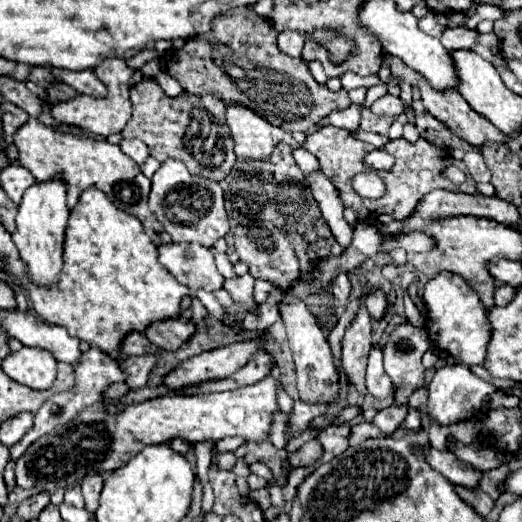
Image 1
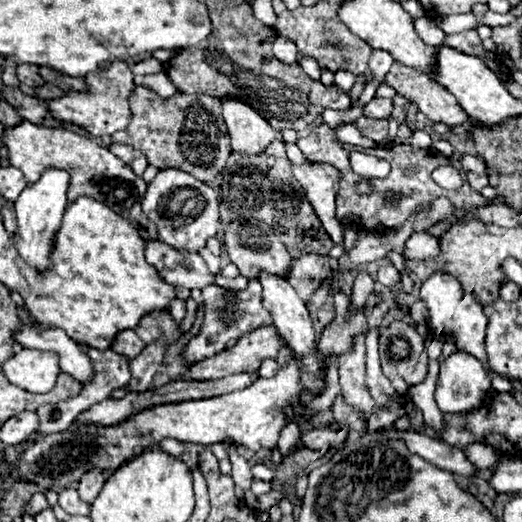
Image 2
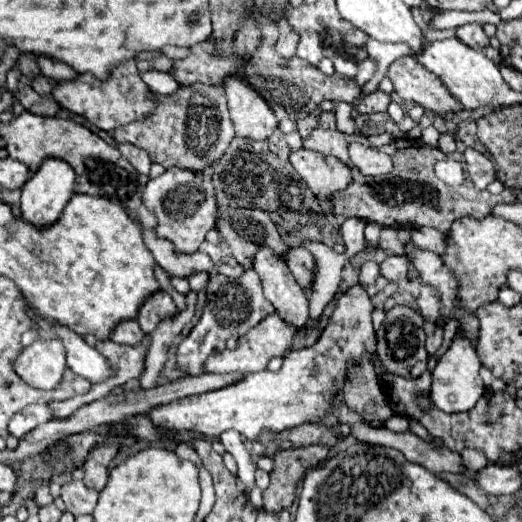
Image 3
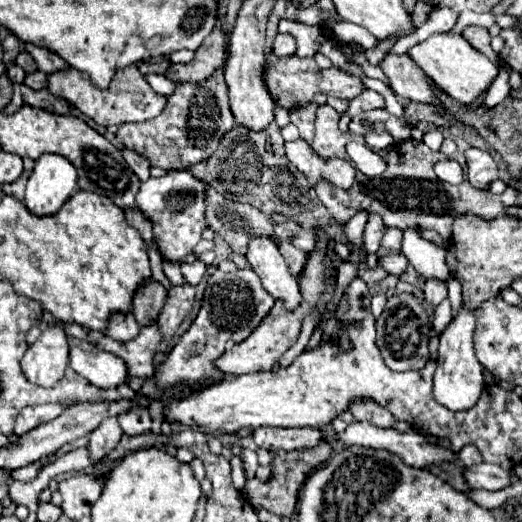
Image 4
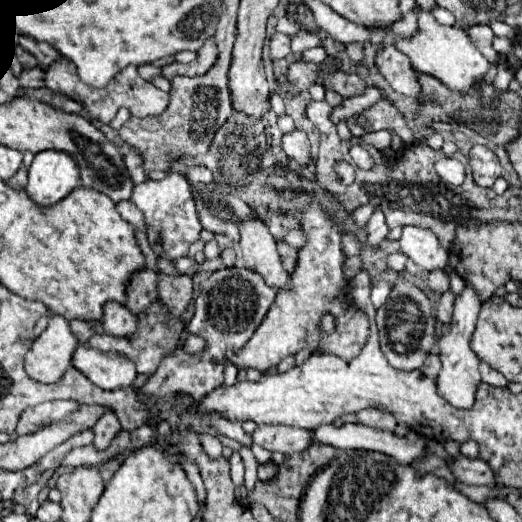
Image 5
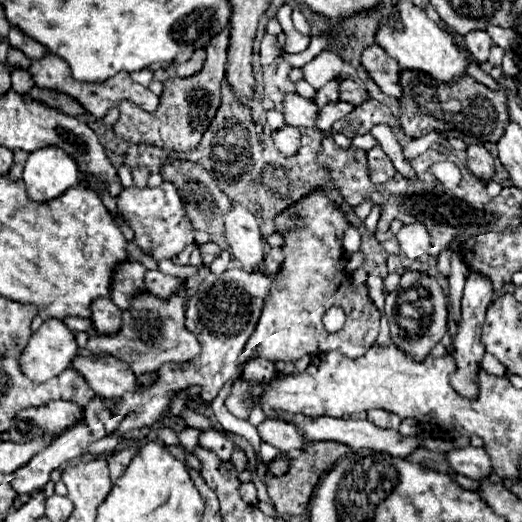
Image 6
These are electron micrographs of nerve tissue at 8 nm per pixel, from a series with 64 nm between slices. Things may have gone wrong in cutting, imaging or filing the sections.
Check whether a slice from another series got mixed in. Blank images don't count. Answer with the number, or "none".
none

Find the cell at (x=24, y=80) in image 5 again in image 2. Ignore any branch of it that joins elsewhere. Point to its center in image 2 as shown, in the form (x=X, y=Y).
(x=48, y=91)

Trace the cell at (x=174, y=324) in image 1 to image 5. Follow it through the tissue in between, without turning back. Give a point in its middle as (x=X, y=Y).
(x=142, y=290)

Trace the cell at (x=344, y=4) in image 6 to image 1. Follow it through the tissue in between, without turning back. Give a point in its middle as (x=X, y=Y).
(x=400, y=35)

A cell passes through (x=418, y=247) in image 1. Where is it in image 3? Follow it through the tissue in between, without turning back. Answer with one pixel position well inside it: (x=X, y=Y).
(x=429, y=239)

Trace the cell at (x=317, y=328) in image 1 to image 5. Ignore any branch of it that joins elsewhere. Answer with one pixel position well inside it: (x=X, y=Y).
(x=256, y=244)

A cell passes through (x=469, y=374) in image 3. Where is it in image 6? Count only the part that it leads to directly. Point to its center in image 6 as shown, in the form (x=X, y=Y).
(x=467, y=349)

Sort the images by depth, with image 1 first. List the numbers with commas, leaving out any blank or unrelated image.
1, 2, 3, 4, 5, 6

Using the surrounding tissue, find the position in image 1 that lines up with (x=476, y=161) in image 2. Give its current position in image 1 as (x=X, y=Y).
(x=480, y=157)

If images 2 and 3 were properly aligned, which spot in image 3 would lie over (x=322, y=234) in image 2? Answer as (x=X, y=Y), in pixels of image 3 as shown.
(x=326, y=230)

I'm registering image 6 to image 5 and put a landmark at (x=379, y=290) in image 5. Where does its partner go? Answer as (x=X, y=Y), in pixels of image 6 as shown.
(x=386, y=286)

